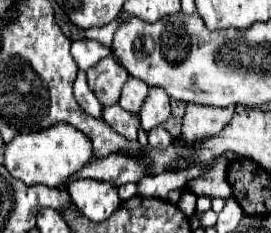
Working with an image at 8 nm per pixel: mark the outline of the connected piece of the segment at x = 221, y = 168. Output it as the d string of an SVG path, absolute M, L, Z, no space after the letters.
M220 160L208 174L190 180L188 190L192 190L196 196L210 196L210 198L230 198L232 190L228 184L228 162Z

